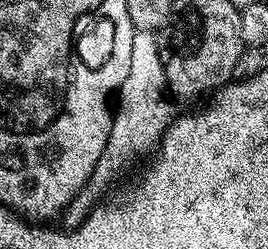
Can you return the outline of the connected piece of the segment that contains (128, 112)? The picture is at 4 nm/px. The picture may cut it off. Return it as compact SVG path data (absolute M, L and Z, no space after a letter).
M134 31L134 46L130 46L130 70L126 70L126 78L122 82L118 99L114 104L112 129L110 138L106 142L106 150L102 150L102 158L98 158L98 166L94 166L94 174L89 178L84 189L72 199L70 207L62 216L62 220L68 223L65 225L69 229L78 227L88 217L88 213L103 197L100 195L111 186L112 179L127 164L134 163L139 156L147 157L155 153L161 138L164 137L164 131L172 125L174 119L171 103L173 104L173 101L166 95L164 63L160 57L160 41L157 33Z

